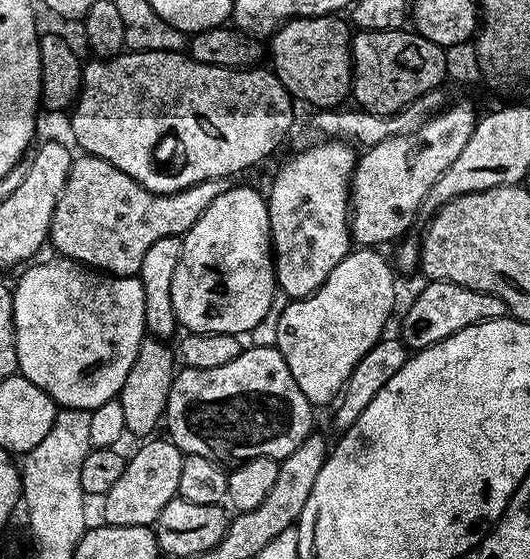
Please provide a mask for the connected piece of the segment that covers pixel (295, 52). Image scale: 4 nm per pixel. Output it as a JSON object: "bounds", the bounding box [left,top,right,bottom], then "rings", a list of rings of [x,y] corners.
{"bounds":[268,16,352,110],"rings":[[[341,16],[293,17],[285,21],[269,38],[268,57],[274,60],[272,71],[284,83],[291,98],[318,105],[319,110],[341,106],[352,93],[350,63],[351,30]]]}

